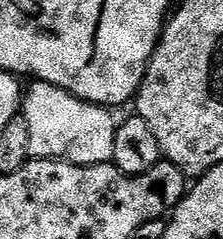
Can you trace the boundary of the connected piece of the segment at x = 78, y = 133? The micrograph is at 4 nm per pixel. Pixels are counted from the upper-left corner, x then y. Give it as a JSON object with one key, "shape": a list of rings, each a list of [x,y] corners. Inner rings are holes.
{"shape":[[[40,81],[25,95],[23,118],[31,133],[29,154],[35,159],[62,159],[64,163],[112,163],[118,120],[112,110],[88,103],[50,83]]]}

